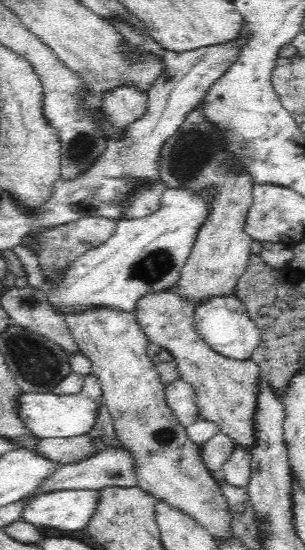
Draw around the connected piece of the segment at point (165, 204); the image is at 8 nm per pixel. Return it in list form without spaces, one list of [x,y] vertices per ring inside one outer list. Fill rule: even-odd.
[[[166,187],[161,195],[159,211],[139,219],[119,219],[115,225],[113,235],[99,247],[93,247],[79,255],[69,264],[67,275],[59,289],[45,290],[50,303],[61,310],[63,315],[77,310],[90,310],[97,307],[111,307],[116,310],[135,312],[136,305],[143,295],[149,292],[158,292],[175,288],[180,280],[181,270],[194,246],[199,228],[207,219],[210,212],[212,195],[208,191],[193,193],[186,187]]]

